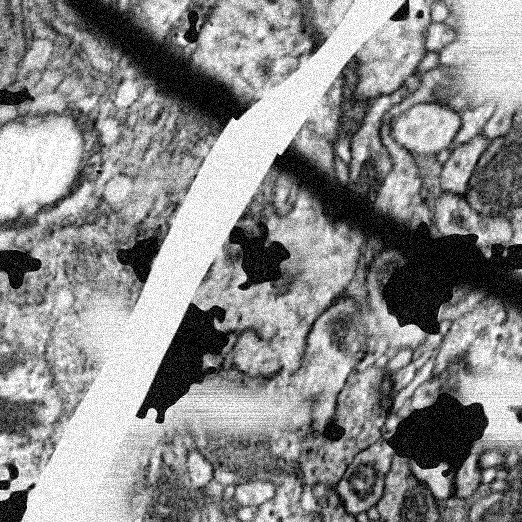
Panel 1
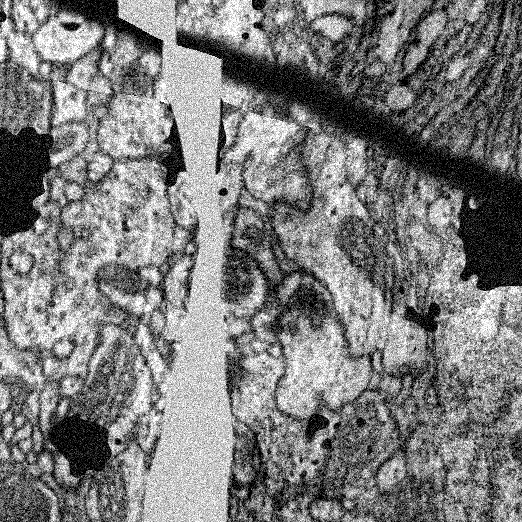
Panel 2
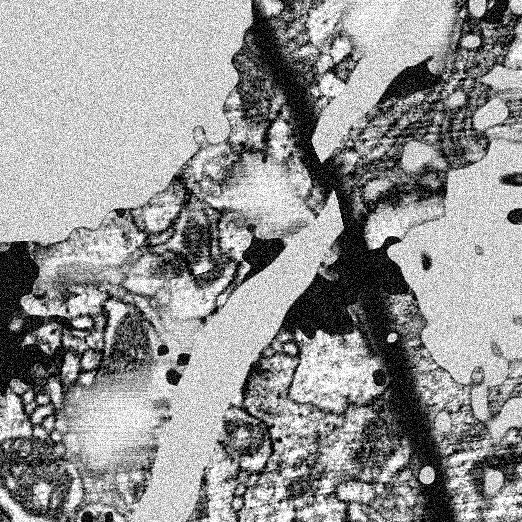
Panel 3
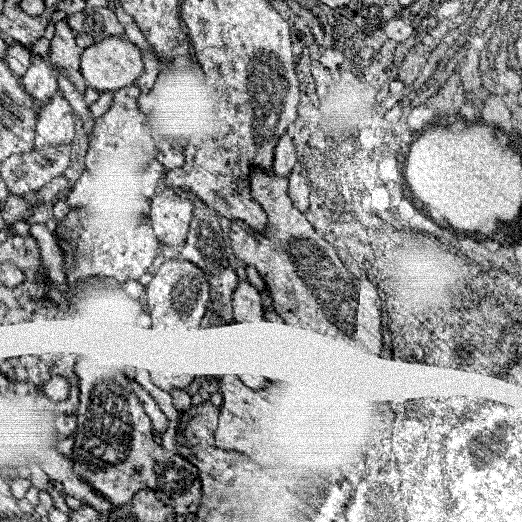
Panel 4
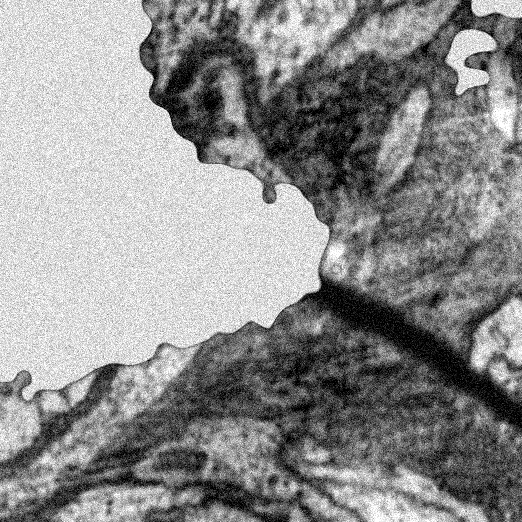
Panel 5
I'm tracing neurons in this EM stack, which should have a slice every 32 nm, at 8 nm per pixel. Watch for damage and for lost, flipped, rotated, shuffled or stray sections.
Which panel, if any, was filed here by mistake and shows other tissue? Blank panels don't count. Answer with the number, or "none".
5

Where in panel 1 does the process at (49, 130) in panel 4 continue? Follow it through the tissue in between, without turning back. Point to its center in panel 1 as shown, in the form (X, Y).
(457, 169)

